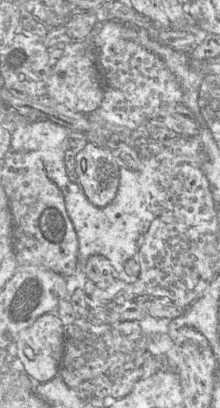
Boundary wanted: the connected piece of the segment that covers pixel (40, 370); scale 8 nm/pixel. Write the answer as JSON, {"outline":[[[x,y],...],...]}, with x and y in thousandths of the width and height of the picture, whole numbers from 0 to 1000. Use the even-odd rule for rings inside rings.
{"outline":[[[200,770],[127,804],[86,814],[77,877],[100,887],[105,909],[168,939],[218,936],[264,919],[286,870],[295,801],[273,779],[245,770]]]}

